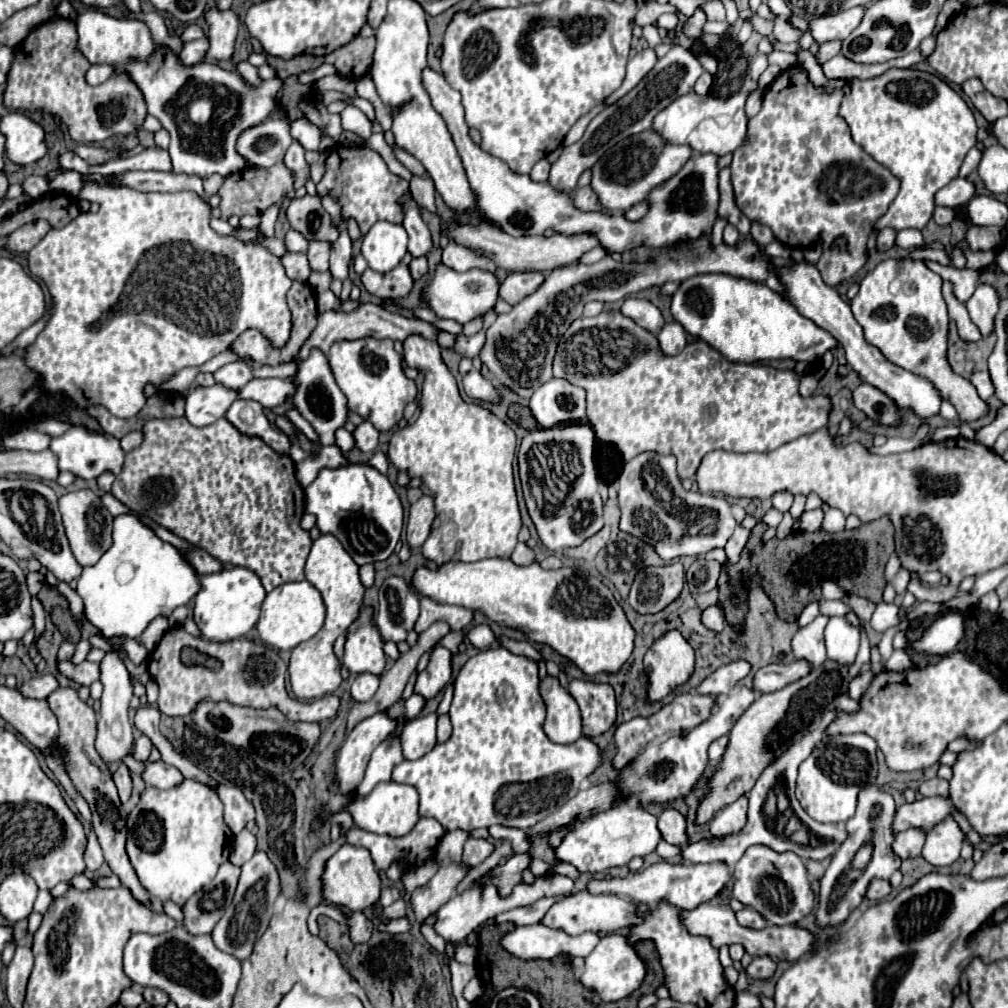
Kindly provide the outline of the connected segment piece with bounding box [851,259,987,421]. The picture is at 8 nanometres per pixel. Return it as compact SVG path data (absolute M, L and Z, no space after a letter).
M885 259L883 263L879 263L873 271L867 273L867 277L861 281L861 289L859 293L851 299L851 311L857 319L857 323L863 327L865 337L871 345L879 347L881 353L895 365L915 373L915 375L923 375L925 379L931 379L931 383L935 383L935 389L939 391L941 399L949 401L959 417L963 421L971 421L971 419L979 419L987 413L987 405L985 401L977 395L975 387L971 385L969 379L957 375L949 361L947 361L947 335L949 335L949 313L947 313L947 303L943 299L943 291L941 291L943 279L933 273L931 269L927 269L923 265L923 261L911 261L911 259L903 259L903 261L893 261L893 259Z

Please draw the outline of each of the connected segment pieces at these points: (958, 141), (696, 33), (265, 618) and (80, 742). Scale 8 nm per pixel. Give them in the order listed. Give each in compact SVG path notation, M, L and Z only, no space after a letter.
M887 69L883 75L873 79L851 79L839 115L847 121L853 141L901 179L899 195L893 199L887 213L877 219L873 231L881 231L885 227L893 227L897 231L907 227L923 229L933 215L935 193L957 177L967 151L977 143L977 125L967 103L933 73L917 69Z
M697 7L695 13L683 21L683 33L691 39L701 39L705 23L707 23L707 15L701 7Z
M307 581L283 583L265 595L261 617L257 621L257 631L265 645L279 651L291 651L295 645L311 639L321 629L323 619L325 619L325 605L319 591L311 583Z
M71 687L53 691L47 697L47 703L59 721L59 743L67 749L67 757L65 757L67 773L69 773L73 785L79 789L79 793L83 795L83 799L89 803L89 807L93 811L93 825L95 825L95 833L99 837L99 845L105 853L105 861L111 867L111 871L121 879L121 885L127 887L139 903L149 907L151 895L139 883L135 869L131 867L129 857L125 853L125 839L127 839L125 817L127 817L127 813L121 809L117 789L111 779L111 771L107 769L107 765L103 763L103 759L95 751L95 713L85 701L79 699L77 691Z

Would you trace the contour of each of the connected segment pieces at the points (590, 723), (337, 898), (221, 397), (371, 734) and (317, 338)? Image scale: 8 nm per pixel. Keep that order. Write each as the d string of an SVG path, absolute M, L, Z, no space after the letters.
M573 679L567 691L581 709L583 735L595 737L613 727L617 717L617 703L615 703L615 693L609 685L597 685Z
M345 843L327 861L323 881L325 881L325 897L331 903L345 907L349 911L365 911L365 909L373 907L381 895L381 879L379 879L379 873L375 869L375 863L371 861L369 851L363 847L351 847L349 843Z
M215 383L213 387L193 387L185 397L185 417L191 425L205 427L225 415L233 401L239 399L237 391Z
M389 709L377 711L355 725L335 759L335 783L339 793L345 795L361 783L371 753L395 731L395 727L397 719L389 715Z
M365 303L361 305L357 311L353 313L335 313L335 311L325 311L325 313L319 313L319 323L315 327L315 331L309 335L307 343L303 343L303 347L299 349L299 353L295 355L293 361L299 361L299 359L307 359L307 355L319 347L319 351L327 353L329 347L335 343L335 341L341 341L341 339L361 339L361 337L377 337L377 339L399 339L403 341L407 335L411 333L421 333L423 337L427 339L435 339L435 327L431 323L425 323L425 321L413 321L413 319L405 319L403 315L397 315L397 313L391 313L387 309L383 309L381 305L373 305L373 303Z

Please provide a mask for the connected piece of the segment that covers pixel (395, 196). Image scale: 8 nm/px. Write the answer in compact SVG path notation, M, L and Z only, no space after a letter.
M335 145L331 149L331 155L325 157L325 173L317 183L317 195L331 197L333 201L337 201L343 219L345 221L355 219L363 235L371 229L371 225L375 225L381 219L391 223L401 223L403 221L401 197L407 193L409 193L409 181L393 175L387 169L383 157L377 151L371 151L371 147Z

